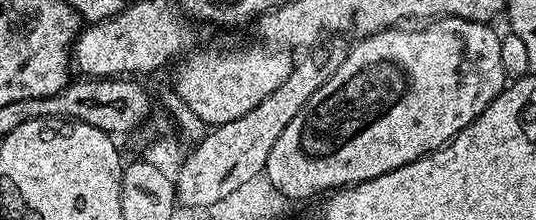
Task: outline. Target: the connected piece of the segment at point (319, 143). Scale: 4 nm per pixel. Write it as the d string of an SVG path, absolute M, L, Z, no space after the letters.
M443 16L424 26L384 28L382 32L358 39L350 47L343 66L287 122L287 130L271 146L264 173L270 176L275 189L300 202L320 192L329 194L379 178L379 174L407 166L436 148L445 147L491 106L507 83L503 62L499 62L501 36L491 29L489 24Z

